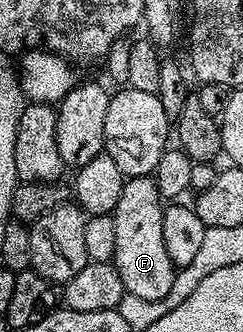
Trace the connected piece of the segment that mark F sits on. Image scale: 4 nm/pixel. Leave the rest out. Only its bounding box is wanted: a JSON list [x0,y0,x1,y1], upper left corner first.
[111,176,175,300]

